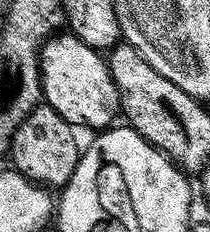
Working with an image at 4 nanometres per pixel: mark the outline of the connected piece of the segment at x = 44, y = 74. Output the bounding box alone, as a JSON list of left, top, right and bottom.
[41,34,121,130]

